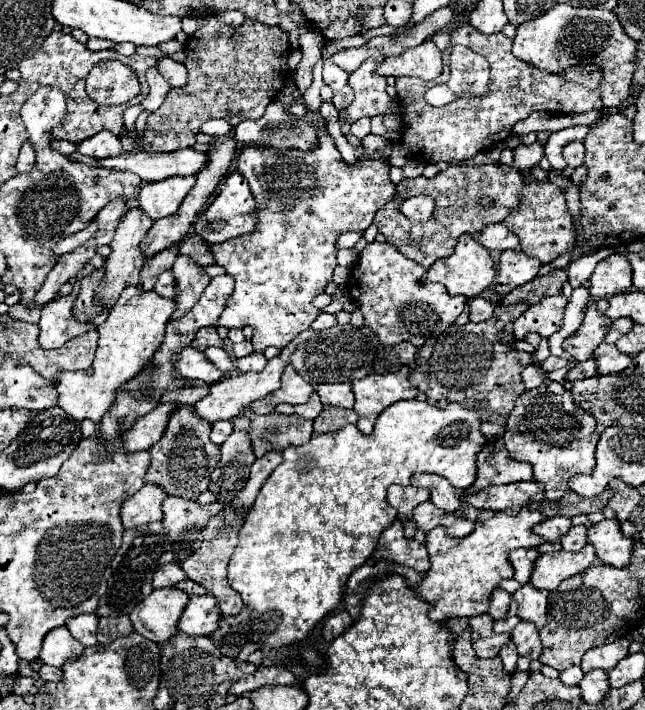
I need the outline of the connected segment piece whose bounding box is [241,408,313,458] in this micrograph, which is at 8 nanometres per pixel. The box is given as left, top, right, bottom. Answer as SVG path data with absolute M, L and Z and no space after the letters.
M245 408L241 414L249 416L249 436L253 440L255 456L261 458L265 452L283 452L287 446L307 444L313 436L313 420L303 420L297 414L267 414L259 416Z

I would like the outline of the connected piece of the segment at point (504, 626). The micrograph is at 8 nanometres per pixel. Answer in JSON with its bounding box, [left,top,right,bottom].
[493,600,519,634]

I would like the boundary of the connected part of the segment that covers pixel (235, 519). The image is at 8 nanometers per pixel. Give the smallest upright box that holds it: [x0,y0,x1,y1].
[181,508,245,616]

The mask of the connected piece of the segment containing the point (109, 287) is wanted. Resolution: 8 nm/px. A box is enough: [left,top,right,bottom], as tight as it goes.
[95,206,153,310]

